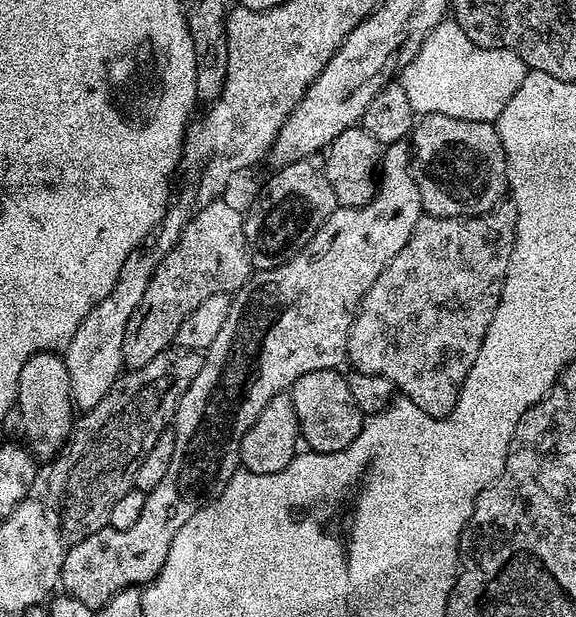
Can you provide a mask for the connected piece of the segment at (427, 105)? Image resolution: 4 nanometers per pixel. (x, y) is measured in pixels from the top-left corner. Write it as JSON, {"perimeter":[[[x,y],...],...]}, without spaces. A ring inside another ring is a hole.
{"perimeter":[[[445,19],[426,37],[413,60],[400,70],[399,83],[417,115],[435,113],[493,123],[524,81],[526,72],[526,65],[515,52],[481,48],[455,20]]]}

